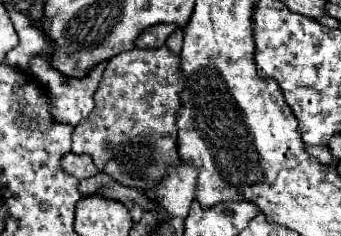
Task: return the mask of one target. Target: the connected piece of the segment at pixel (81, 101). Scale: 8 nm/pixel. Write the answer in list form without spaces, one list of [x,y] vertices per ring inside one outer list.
[[[36,56],[28,64],[30,72],[38,78],[38,82],[44,86],[48,92],[50,88],[50,102],[52,102],[52,112],[60,122],[68,122],[76,126],[80,120],[84,120],[92,108],[94,108],[94,92],[102,80],[102,72],[106,68],[106,62],[98,64],[92,72],[88,72],[82,80],[76,78],[66,78],[60,72],[52,70],[46,62],[46,58]]]

